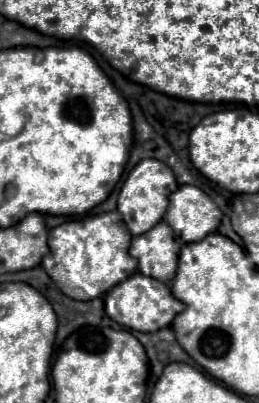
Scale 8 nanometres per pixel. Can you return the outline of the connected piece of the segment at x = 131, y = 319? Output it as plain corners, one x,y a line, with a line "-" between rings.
136,272
106,294
104,310
114,322
118,322
124,328
130,328
136,332
158,332
160,328
172,324
174,316
184,310
184,304
172,296
170,288
164,282

